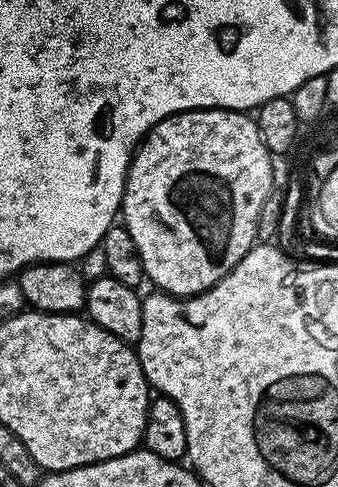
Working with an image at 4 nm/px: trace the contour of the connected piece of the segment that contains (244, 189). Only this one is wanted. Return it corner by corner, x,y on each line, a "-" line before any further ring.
188,109
184,113
175,113
173,117
162,119
140,142
132,162
128,168
128,178
124,184
124,203
122,206
122,223
130,231
130,239
134,239
134,247
138,247
138,255
142,259
144,276
153,281
157,290
171,293
173,297
193,297
205,293
214,287
235,267
240,260
257,244
256,228
259,212
266,202
268,193
274,188
272,182
273,154
268,152
266,143
262,143
262,135
258,131
255,120
247,112
235,109

